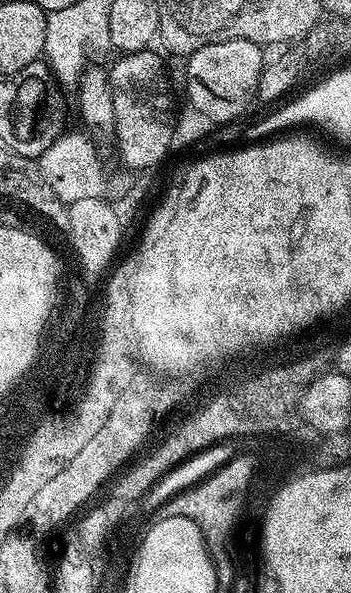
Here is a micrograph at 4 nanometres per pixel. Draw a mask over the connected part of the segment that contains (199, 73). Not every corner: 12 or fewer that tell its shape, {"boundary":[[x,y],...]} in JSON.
{"boundary":[[217,41],[186,56],[191,105],[215,125],[260,94],[264,48]]}

